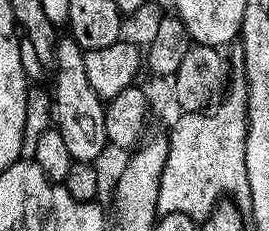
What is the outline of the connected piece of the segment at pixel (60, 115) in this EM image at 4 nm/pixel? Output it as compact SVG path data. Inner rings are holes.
M58 38L51 64L51 70L53 70L53 111L57 114L55 126L58 131L63 133L63 141L71 153L73 162L96 164L97 158L104 153L105 147L107 148L105 103L87 81L86 68L83 66L84 55L85 52L73 38Z

